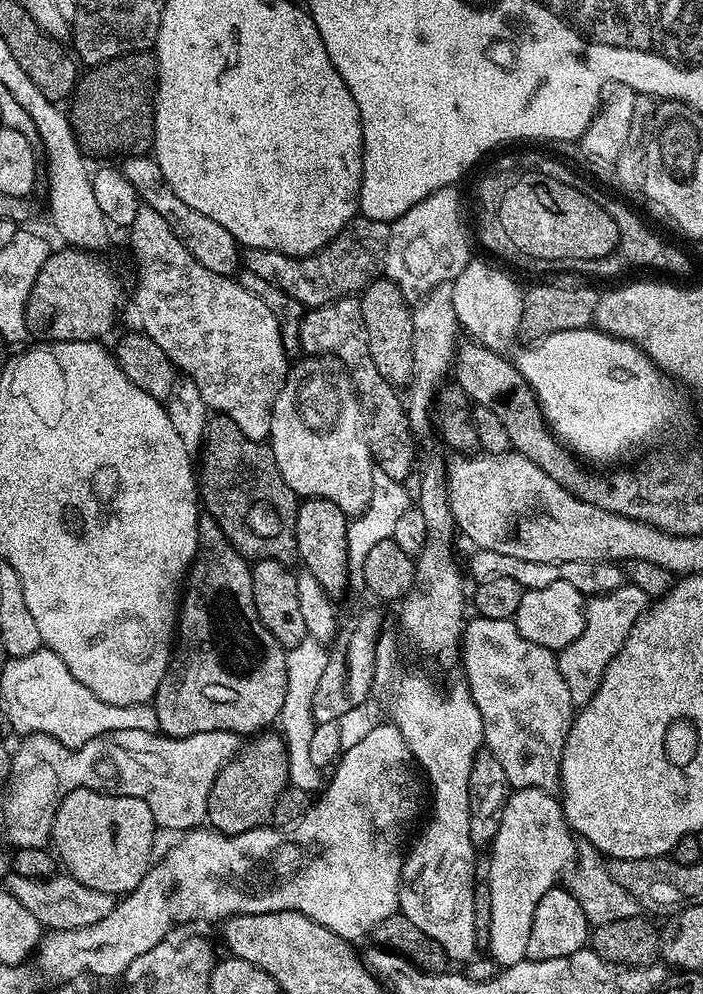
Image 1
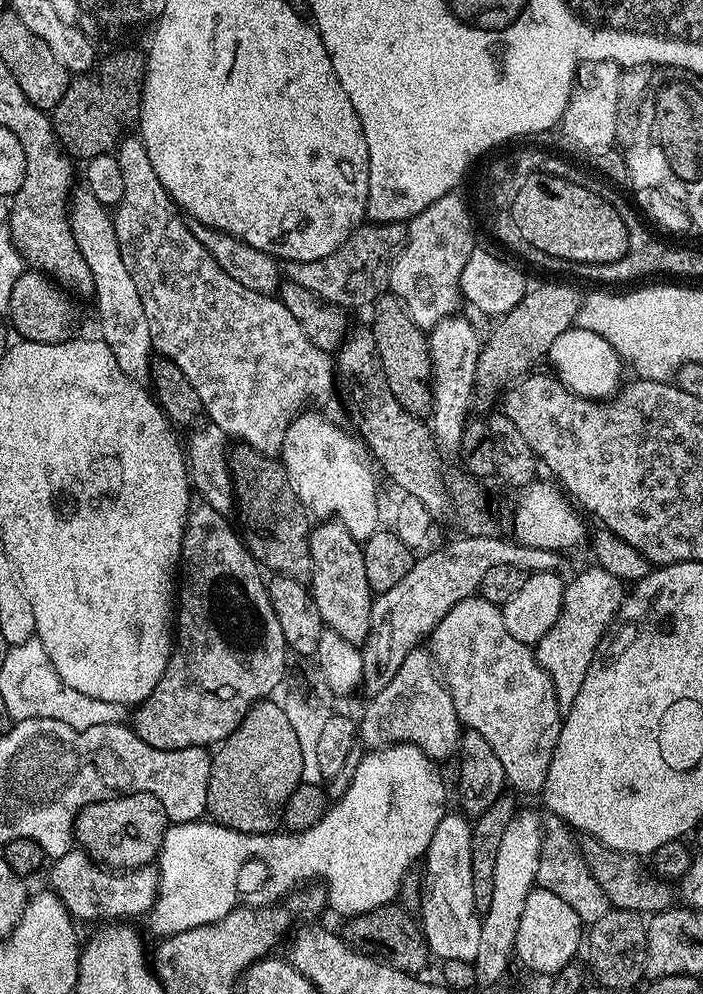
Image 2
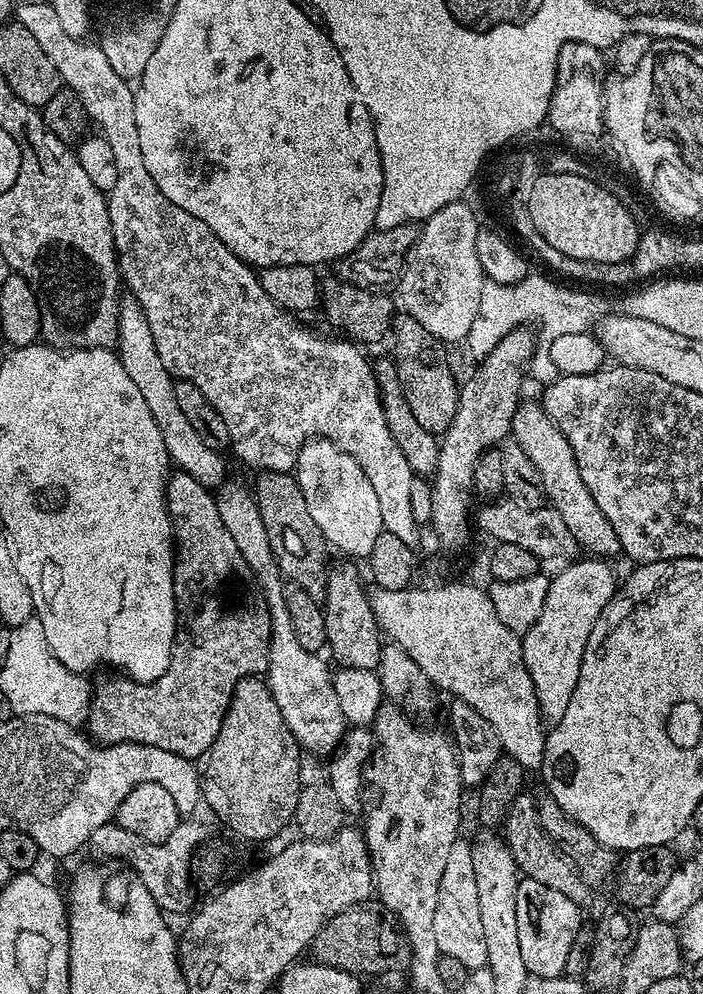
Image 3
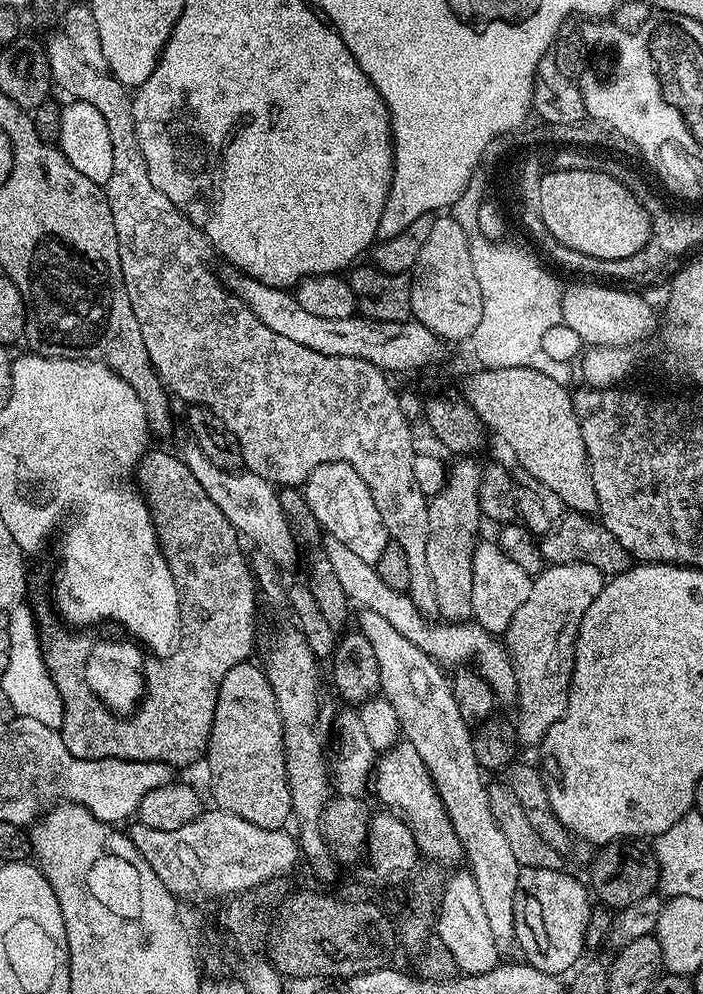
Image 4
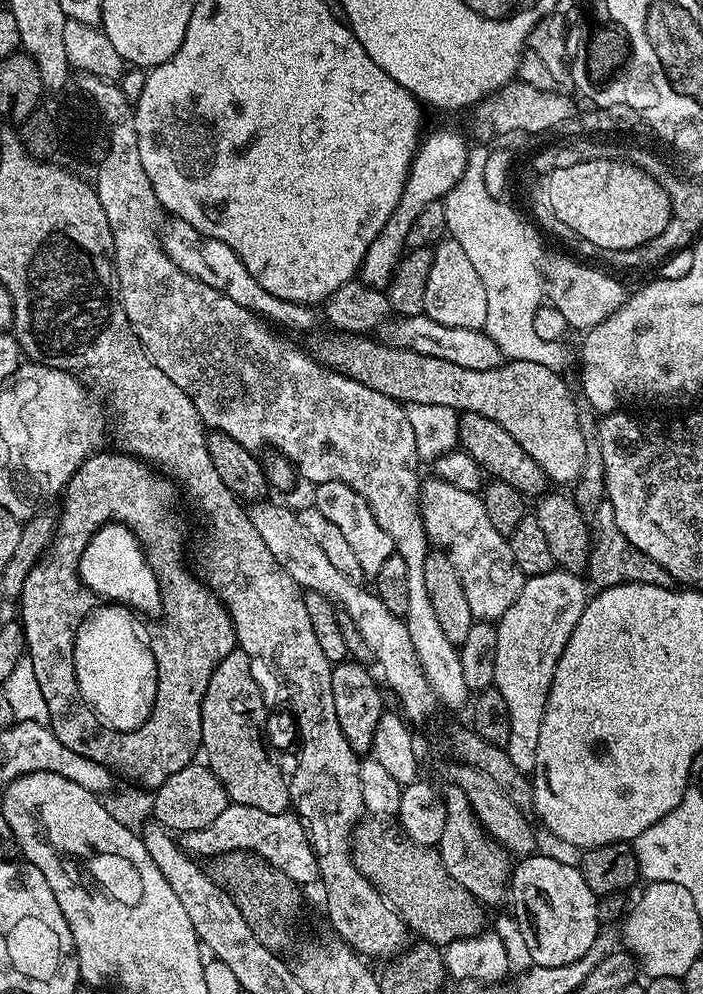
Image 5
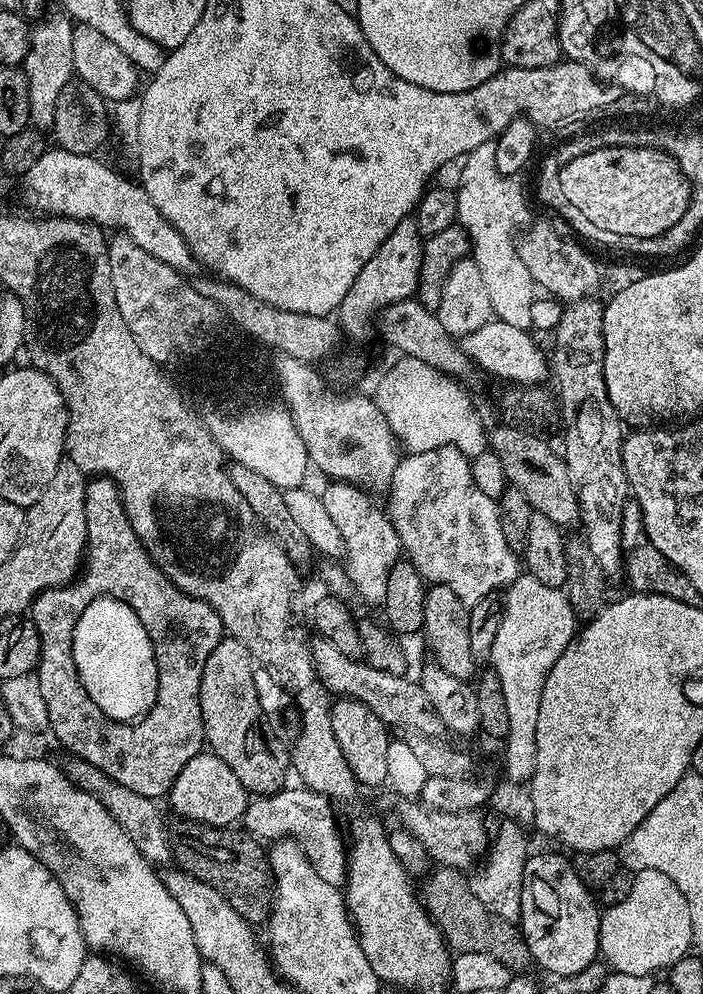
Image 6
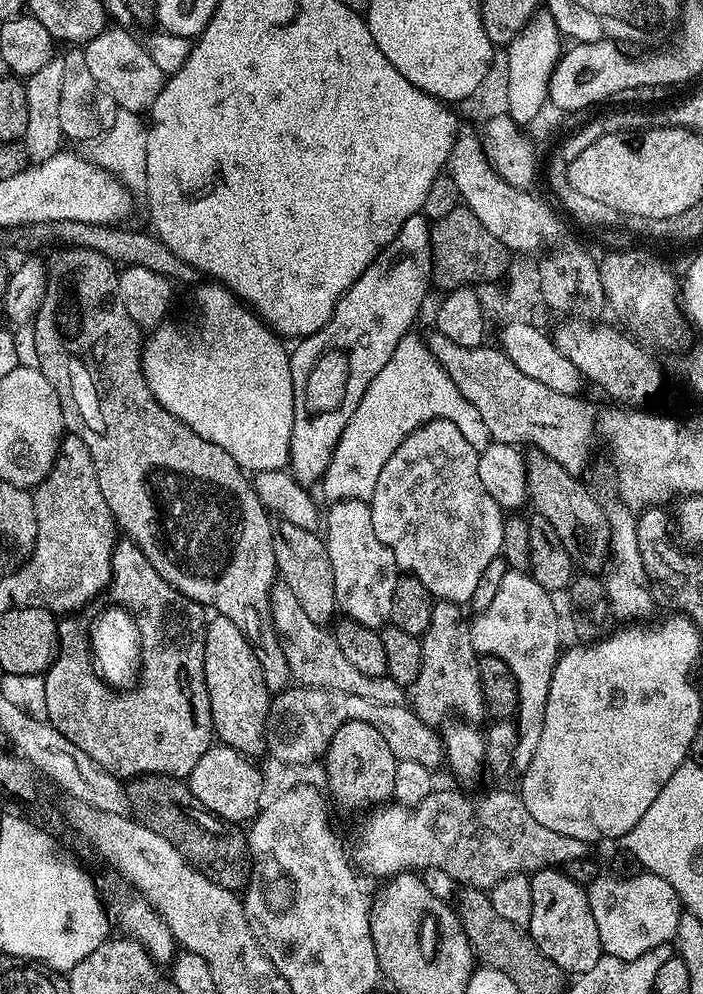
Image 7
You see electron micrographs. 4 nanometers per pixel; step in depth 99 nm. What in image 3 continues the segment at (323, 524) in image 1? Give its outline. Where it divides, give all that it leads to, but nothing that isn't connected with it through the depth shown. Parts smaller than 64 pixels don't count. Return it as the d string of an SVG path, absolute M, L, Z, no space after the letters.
M340 558L337 564L333 563L328 569L322 601L328 639L326 648L329 653L332 651L331 659L336 659L340 668L376 670L380 667L382 633L368 601L369 589L364 588L360 572L352 564L355 563L351 559Z

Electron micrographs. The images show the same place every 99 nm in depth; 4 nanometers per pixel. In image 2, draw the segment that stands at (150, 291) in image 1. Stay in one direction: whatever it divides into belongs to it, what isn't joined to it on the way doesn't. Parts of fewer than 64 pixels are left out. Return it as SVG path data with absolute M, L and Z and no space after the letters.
M125 135L115 149L114 155L122 170L122 182L126 182L126 190L122 190L122 202L116 205L112 221L114 230L118 234L118 250L122 250L122 262L126 262L126 270L130 270L130 278L134 278L134 286L138 286L138 298L142 298L142 310L146 310L146 319L150 321L150 338L153 349L163 359L174 362L174 366L178 366L178 370L182 370L182 374L186 374L186 378L190 378L190 386L194 386L194 390L198 390L203 415L211 423L218 425L233 441L246 443L267 456L279 457L286 438L286 430L292 419L299 416L305 406L311 405L308 404L311 400L331 398L332 383L336 378L338 379L333 357L308 337L306 330L302 330L298 318L294 318L294 314L290 314L290 310L286 310L286 306L279 298L275 295L263 296L254 290L246 290L246 286L242 286L242 282L234 282L234 278L230 278L230 274L226 274L226 270L222 270L222 266L218 266L218 262L214 262L214 258L210 258L210 250L206 250L206 246L202 246L202 242L198 242L198 238L192 233L192 224L185 219L180 209L168 197L168 191L164 189L162 182L158 182L158 174L154 174L154 166L150 166L146 146L140 140L139 135Z

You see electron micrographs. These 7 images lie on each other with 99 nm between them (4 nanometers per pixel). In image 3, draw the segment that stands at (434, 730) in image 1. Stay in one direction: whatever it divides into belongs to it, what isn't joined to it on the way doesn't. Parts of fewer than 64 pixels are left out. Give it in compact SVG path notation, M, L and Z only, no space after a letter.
M458 838L450 846L450 854L446 857L446 866L442 869L442 886L438 890L438 910L434 910L434 938L438 938L441 953L450 958L458 958L462 966L469 970L483 968L487 965L486 938L482 938L482 917L478 914L478 886L474 883L474 858L471 843Z

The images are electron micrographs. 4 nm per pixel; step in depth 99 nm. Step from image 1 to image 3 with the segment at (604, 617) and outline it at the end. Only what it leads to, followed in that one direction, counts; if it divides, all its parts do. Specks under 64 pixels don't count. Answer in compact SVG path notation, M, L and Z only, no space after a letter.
M584 558L568 564L548 581L546 602L541 613L522 634L522 658L534 684L540 716L549 725L556 724L566 714L574 686L578 686L578 674L582 670L582 654L586 650L586 638L602 610L618 587L618 576L612 573L607 559Z

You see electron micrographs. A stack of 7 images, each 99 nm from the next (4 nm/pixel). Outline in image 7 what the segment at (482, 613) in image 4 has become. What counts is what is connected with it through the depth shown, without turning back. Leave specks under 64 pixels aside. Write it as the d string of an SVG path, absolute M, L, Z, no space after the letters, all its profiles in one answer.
M431 420L429 424L423 424L420 428L415 428L407 438L390 454L386 466L382 466L382 474L378 474L378 482L374 486L374 494L370 501L372 510L372 521L374 522L374 534L382 538L382 542L394 554L396 567L401 573L418 578L435 599L454 601L459 604L466 604L478 588L478 583L485 573L490 562L494 561L504 551L504 521L505 513L502 511L502 505L496 501L495 495L491 491L484 489L484 484L480 481L480 464L482 468L481 453L473 446L466 434L454 422L449 420Z

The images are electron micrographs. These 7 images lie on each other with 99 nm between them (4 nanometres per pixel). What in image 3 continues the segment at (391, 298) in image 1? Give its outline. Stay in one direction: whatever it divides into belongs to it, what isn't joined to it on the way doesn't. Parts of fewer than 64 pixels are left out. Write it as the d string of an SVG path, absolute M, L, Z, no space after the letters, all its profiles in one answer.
M403 314L392 317L390 337L392 336L392 352L396 355L394 369L397 372L399 385L406 398L406 405L414 414L414 419L422 428L433 434L448 431L450 422L454 422L454 414L458 410L458 380L452 377L452 368L448 365L445 345L430 330L422 327L422 322L414 322L414 318Z

